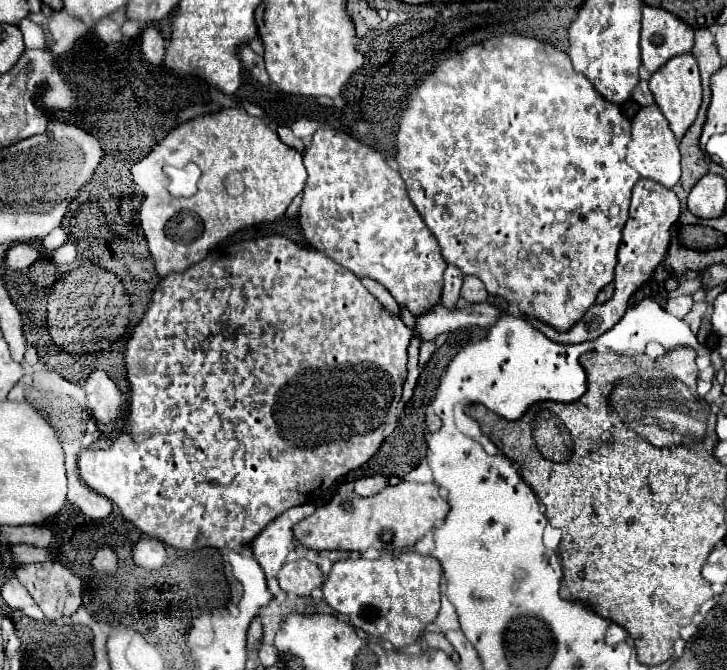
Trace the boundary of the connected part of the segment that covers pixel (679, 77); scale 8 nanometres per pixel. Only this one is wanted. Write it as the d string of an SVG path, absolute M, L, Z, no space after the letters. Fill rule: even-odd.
M692 52L676 56L668 60L652 78L650 78L650 92L656 98L658 108L670 122L670 130L676 134L676 140L682 140L682 136L688 132L688 128L694 124L698 116L698 108L702 104L702 82L698 72L698 62Z

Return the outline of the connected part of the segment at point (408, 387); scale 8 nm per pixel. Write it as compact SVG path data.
M412 340L412 346L408 350L408 378L404 382L404 392L402 392L404 404L412 398L412 390L418 380L418 348L420 348L420 340Z

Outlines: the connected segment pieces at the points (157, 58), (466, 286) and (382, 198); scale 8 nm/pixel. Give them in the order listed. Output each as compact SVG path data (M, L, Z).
M146 28L142 32L142 52L150 64L160 64L164 56L164 38L156 28Z
M464 276L460 296L464 300L468 300L468 302L484 302L484 300L488 300L488 292L486 292L482 280L476 278L476 276Z
M322 128L314 134L312 146L304 152L304 166L308 170L308 180L298 218L308 244L352 270L358 278L368 276L386 286L396 302L406 306L414 316L430 310L440 300L446 262L434 234L410 202L400 174L386 164L378 150L332 128Z

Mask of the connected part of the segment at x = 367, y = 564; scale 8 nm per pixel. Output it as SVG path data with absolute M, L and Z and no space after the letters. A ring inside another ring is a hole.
M416 550L400 554L382 554L376 560L348 558L338 560L324 586L324 600L364 634L390 642L396 650L414 644L424 628L434 622L440 610L442 566L436 558L422 556Z

